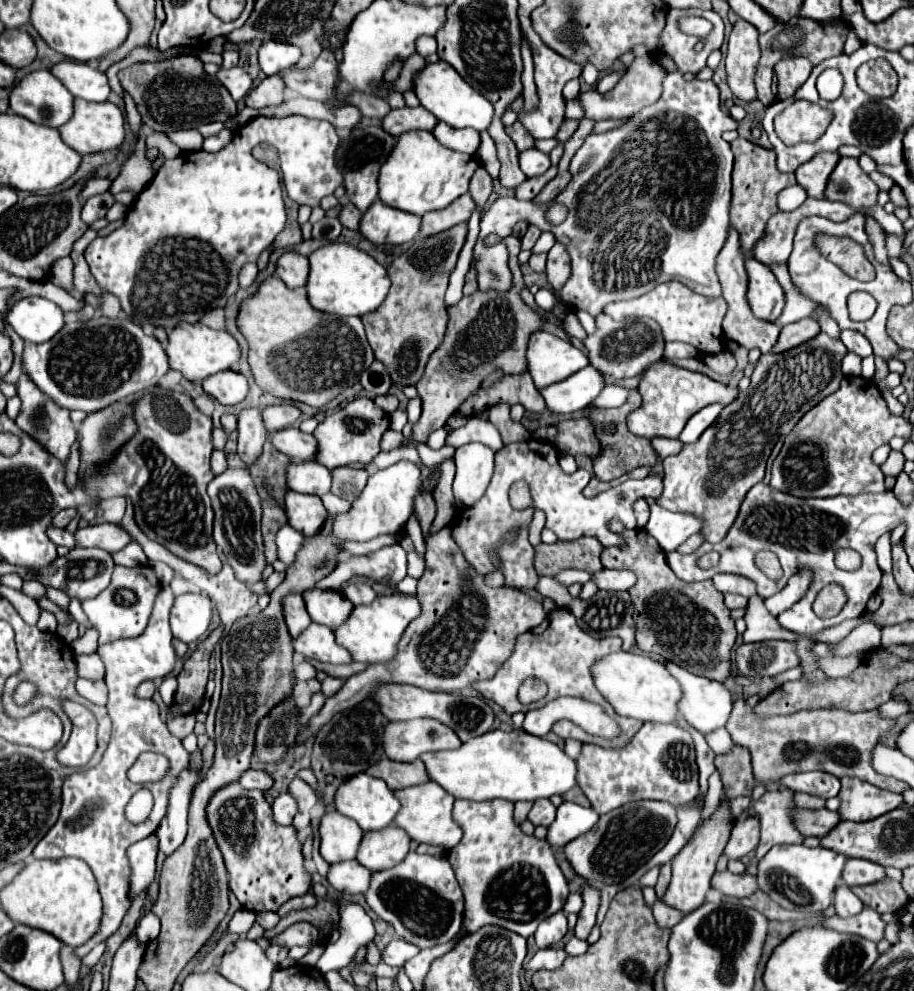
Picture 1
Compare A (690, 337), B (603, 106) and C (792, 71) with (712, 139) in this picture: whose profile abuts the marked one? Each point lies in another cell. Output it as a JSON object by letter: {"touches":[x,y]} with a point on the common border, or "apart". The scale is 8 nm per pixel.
{"A":{"touches":[692,289]},"B":{"touches":[653,102]},"C":"apart"}

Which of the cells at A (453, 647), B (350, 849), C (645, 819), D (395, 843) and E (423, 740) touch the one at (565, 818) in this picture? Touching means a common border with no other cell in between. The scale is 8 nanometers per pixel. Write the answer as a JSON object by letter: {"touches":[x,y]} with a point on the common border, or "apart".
{"A":"apart","B":"apart","C":{"touches":[582,834]},"D":"apart","E":"apart"}

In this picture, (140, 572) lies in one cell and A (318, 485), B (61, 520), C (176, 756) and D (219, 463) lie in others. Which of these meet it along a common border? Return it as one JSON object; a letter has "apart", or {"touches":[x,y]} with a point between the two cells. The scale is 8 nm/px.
{"A":"apart","B":"apart","C":{"touches":[141,632]},"D":"apart"}

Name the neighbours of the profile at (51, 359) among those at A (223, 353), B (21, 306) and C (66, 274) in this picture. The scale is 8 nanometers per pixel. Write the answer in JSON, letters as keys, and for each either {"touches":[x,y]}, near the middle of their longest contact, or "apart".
{"A":{"touches":[167,355]},"B":{"touches":[40,342]},"C":"apart"}

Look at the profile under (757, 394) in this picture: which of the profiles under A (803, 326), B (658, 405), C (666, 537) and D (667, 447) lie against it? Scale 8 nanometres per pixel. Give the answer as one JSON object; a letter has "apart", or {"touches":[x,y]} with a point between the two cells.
{"A":{"touches":[795,346]},"B":{"touches":[732,401]},"C":{"touches":[683,511]},"D":{"touches":[675,454]}}

